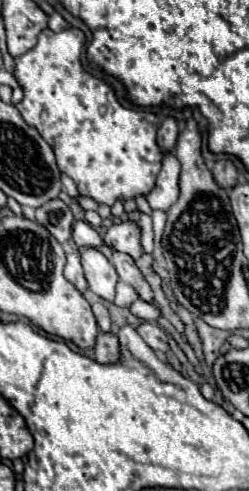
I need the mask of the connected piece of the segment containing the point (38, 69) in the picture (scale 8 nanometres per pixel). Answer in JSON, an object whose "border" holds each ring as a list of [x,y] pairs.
{"border":[[[74,27],[60,33],[44,29],[38,35],[36,45],[16,59],[16,79],[24,89],[24,99],[16,107],[22,113],[24,121],[36,127],[38,133],[50,143],[60,171],[76,183],[80,195],[92,197],[94,201],[106,205],[112,205],[116,199],[134,199],[136,195],[148,195],[162,167],[162,151],[156,143],[160,119],[152,111],[126,109],[104,79],[98,79],[84,71],[80,63],[84,41],[84,33]]]}

